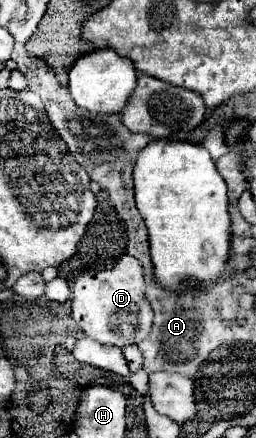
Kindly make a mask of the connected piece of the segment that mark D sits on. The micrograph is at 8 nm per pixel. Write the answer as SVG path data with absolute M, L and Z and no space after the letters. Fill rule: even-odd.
M122 256L112 268L84 272L70 282L72 288L72 318L78 328L92 340L106 346L138 344L150 334L152 316L150 304L144 298L142 266L136 258Z

